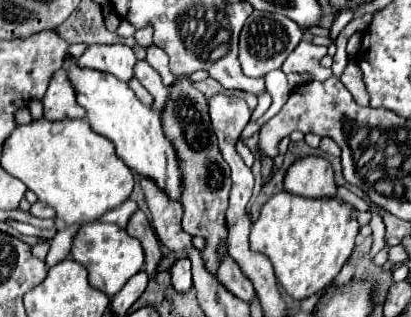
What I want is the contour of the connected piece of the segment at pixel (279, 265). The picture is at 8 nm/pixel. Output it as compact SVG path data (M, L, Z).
M280 191L262 205L260 217L250 231L250 247L272 261L276 279L296 301L302 301L326 289L340 273L360 229L356 215L358 211L338 197L304 199Z

